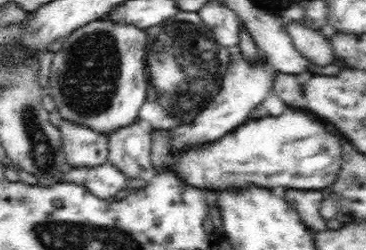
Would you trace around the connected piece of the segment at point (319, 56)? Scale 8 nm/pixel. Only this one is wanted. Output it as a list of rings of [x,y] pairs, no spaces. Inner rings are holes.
[[[306,22],[287,23],[284,29],[293,38],[295,48],[311,63],[324,67],[337,62],[330,40],[321,36],[317,30],[309,30]]]

